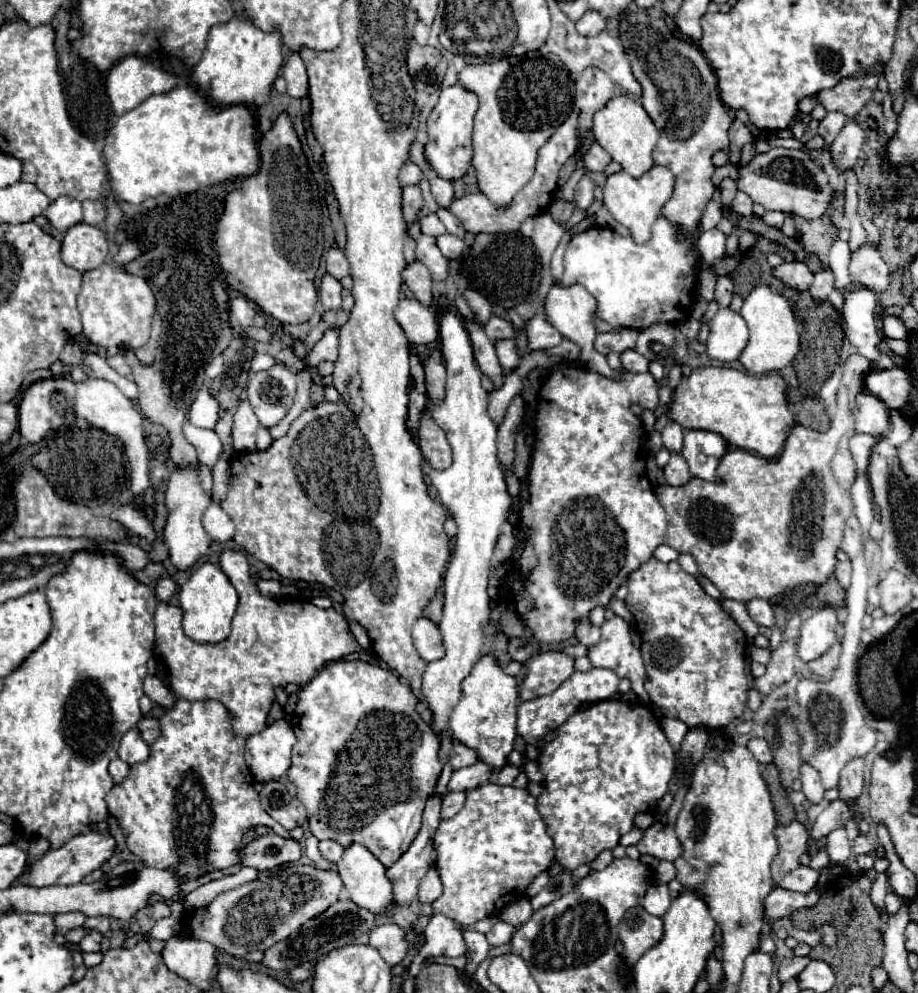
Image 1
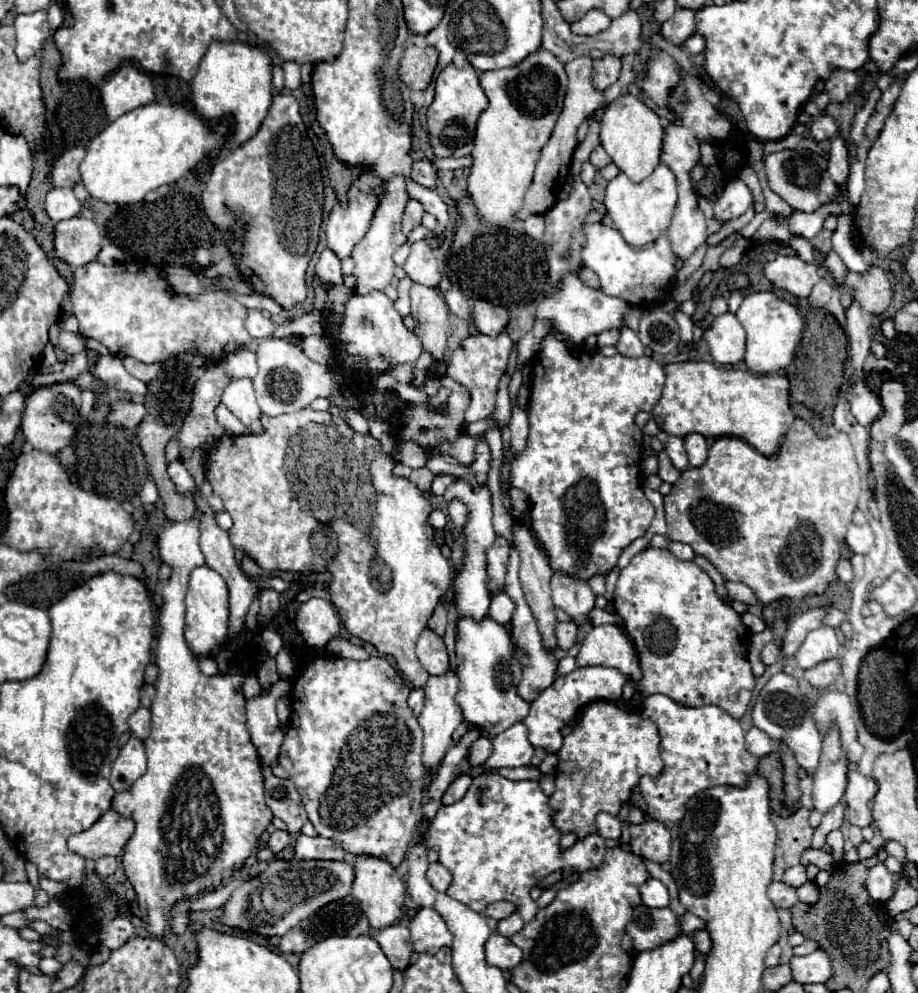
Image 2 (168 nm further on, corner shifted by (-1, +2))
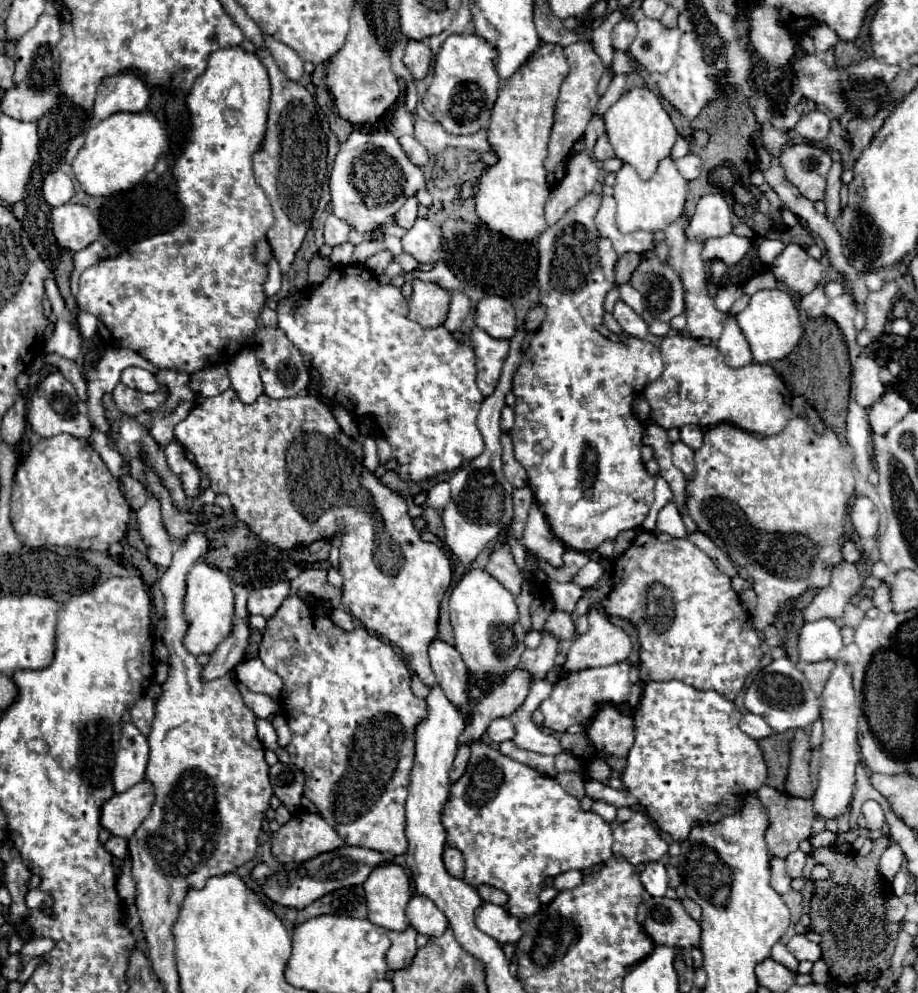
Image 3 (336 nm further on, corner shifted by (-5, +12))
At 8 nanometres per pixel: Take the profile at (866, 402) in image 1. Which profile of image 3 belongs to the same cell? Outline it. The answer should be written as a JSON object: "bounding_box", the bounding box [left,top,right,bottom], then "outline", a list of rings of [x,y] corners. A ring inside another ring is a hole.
{"bounding_box":[852,355,886,407],"outline":[[[860,355],[856,359],[854,371],[852,371],[852,385],[854,385],[858,405],[870,407],[884,395],[886,387],[882,385],[878,371],[880,371],[880,365],[872,357]]]}

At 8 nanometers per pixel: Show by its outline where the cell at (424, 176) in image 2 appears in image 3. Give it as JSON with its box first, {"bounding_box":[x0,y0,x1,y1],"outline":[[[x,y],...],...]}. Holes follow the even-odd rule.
{"bounding_box":[398,135,430,167],"outline":[[[404,135],[404,137],[400,137],[398,141],[400,141],[402,149],[406,151],[406,155],[410,157],[410,161],[412,161],[414,165],[420,165],[420,167],[422,167],[422,165],[428,163],[428,159],[430,159],[428,151],[426,151],[412,135]]]}

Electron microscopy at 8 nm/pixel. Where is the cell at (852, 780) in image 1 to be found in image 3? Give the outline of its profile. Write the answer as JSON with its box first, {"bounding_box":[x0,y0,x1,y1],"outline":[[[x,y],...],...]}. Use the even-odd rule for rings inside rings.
{"bounding_box":[862,801,886,831],"outline":[[[866,801],[862,805],[862,815],[866,817],[866,823],[868,823],[870,831],[880,831],[884,827],[884,821],[886,821],[884,811],[876,801]]]}

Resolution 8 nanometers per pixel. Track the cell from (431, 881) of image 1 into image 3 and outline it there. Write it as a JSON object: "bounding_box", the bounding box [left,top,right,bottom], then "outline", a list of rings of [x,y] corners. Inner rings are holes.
{"bounding_box":[444,847,464,877],"outline":[[[446,847],[444,865],[446,865],[450,875],[454,875],[454,877],[462,877],[464,875],[464,857],[462,857],[462,853],[458,849]]]}

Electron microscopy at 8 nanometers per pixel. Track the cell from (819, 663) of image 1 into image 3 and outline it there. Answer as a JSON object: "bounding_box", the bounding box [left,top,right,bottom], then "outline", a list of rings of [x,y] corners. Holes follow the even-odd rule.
{"bounding_box":[802,661,834,695],"outline":[[[834,661],[806,663],[806,665],[802,667],[802,671],[804,671],[804,675],[808,677],[808,681],[810,681],[810,685],[812,685],[812,691],[814,691],[816,695],[820,695],[820,693],[822,693],[824,683],[828,681],[830,671],[832,671],[832,669],[834,669]]]}

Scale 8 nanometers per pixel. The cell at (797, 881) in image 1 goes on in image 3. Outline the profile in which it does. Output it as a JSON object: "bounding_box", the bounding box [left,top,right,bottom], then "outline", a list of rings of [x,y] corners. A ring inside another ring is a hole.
{"bounding_box":[786,851,806,877],"outline":[[[794,851],[786,857],[786,871],[790,877],[802,877],[802,869],[806,863],[806,853],[802,851]]]}

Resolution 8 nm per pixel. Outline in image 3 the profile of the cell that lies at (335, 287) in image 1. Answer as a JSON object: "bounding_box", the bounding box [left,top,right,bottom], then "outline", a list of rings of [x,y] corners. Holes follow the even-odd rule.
{"bounding_box":[324,215,348,245],"outline":[[[328,215],[326,223],[324,223],[324,243],[326,245],[340,245],[344,241],[348,241],[348,223],[340,221],[340,217],[336,215]]]}

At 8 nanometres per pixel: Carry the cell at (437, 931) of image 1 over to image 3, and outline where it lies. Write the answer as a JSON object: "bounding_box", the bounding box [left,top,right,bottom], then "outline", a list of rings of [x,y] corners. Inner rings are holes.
{"bounding_box":[406,895,448,937],"outline":[[[416,895],[408,901],[406,917],[418,933],[428,937],[438,937],[448,927],[446,915],[428,897],[422,897],[422,895]]]}

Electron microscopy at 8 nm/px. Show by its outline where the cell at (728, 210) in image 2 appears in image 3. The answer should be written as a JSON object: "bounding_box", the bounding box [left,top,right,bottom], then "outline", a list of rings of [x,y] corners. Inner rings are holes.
{"bounding_box":[684,193,732,241],"outline":[[[720,193],[704,195],[700,197],[696,205],[696,213],[688,221],[688,227],[684,233],[690,241],[706,241],[712,237],[724,237],[732,233],[730,213],[732,209]]]}

